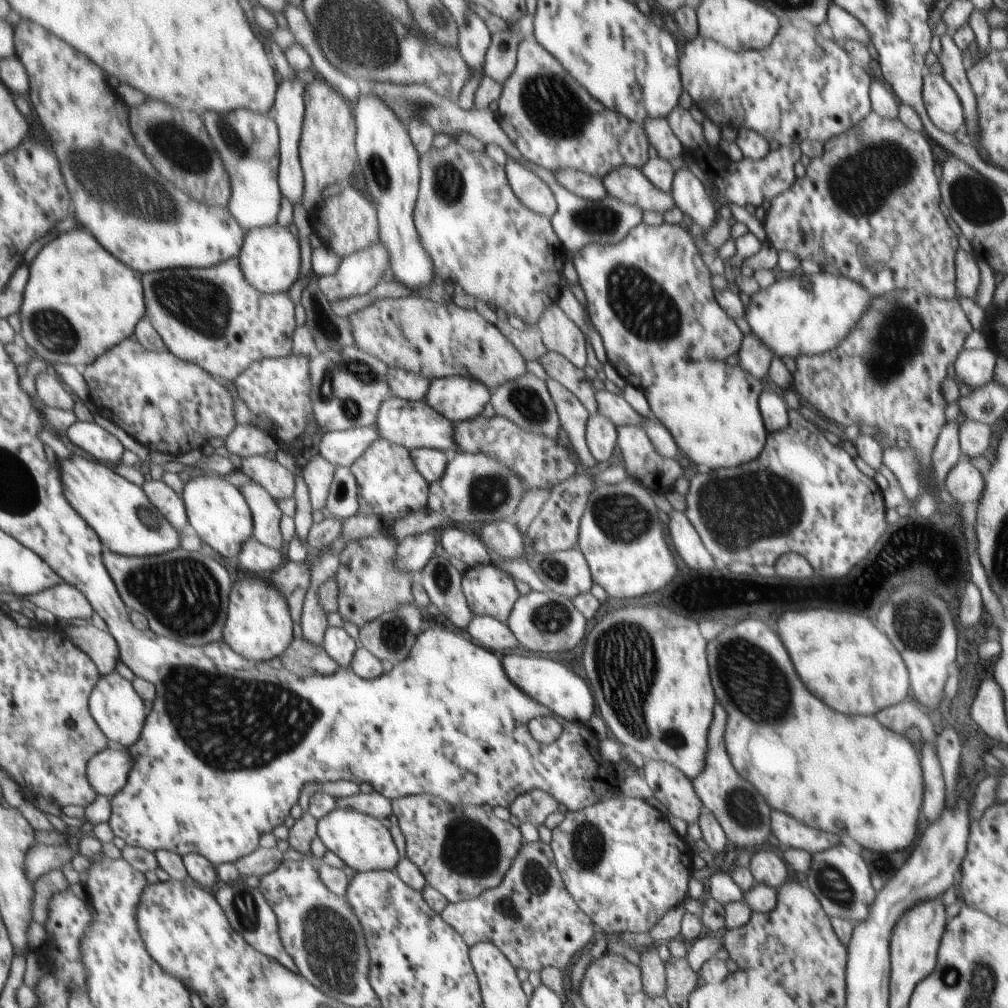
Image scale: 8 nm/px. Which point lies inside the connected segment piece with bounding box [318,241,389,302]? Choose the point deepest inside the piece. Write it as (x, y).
(359, 273)

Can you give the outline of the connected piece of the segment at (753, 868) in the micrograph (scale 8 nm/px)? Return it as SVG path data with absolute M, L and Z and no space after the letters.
M770 850L756 851L750 859L749 869L756 883L774 888L786 876L784 862Z

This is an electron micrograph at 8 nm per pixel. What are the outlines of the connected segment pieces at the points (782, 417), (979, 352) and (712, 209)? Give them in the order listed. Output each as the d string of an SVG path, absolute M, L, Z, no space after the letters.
M772 384L762 390L758 401L759 411L768 433L784 430L789 423L789 408L782 392Z
M990 348L965 349L956 359L955 374L971 390L986 386L997 376L997 357Z
M675 165L674 186L670 193L674 199L675 206L680 208L687 221L699 224L706 232L717 221L716 206L714 206L712 196L708 196L708 192L702 186L702 182L687 167L680 169Z

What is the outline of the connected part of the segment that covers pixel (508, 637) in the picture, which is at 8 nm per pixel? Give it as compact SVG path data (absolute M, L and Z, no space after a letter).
M473 615L466 631L476 644L494 652L504 652L520 645L510 626L490 615Z

